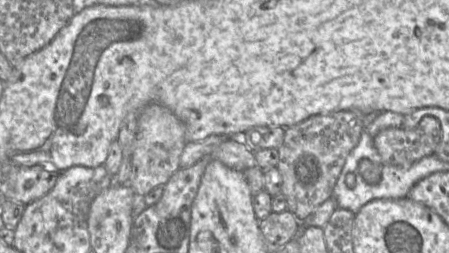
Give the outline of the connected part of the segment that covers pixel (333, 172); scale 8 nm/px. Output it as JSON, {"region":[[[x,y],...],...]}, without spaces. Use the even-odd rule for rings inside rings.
{"region":[[[353,110],[316,114],[284,129],[276,166],[282,177],[281,194],[286,199],[287,210],[303,221],[324,201],[333,197],[333,188],[345,160],[364,130],[363,115]]]}

